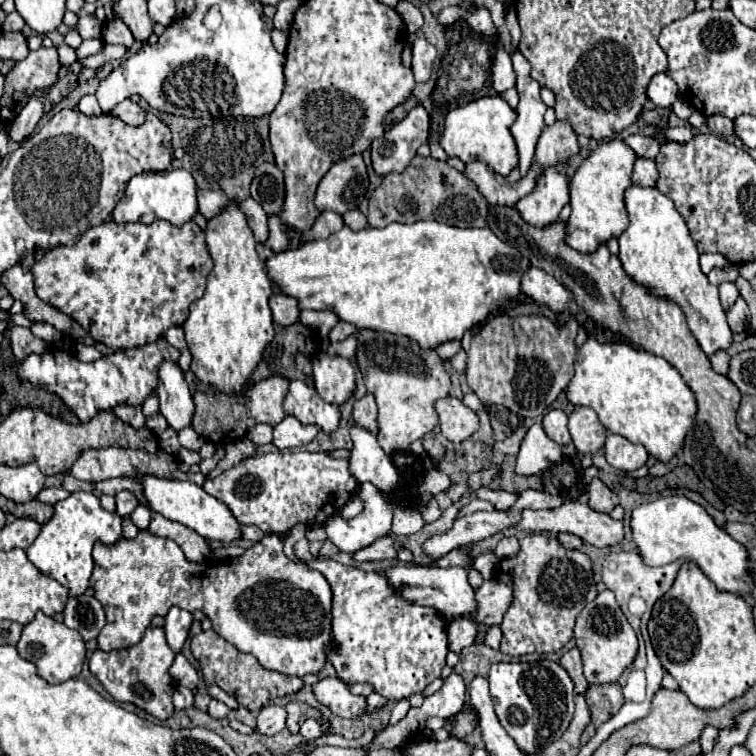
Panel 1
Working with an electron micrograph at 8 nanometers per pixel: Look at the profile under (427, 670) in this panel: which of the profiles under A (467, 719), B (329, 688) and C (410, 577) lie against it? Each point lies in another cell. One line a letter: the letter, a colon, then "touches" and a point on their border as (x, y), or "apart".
A: apart
B: touches (342, 681)
C: touches (405, 599)

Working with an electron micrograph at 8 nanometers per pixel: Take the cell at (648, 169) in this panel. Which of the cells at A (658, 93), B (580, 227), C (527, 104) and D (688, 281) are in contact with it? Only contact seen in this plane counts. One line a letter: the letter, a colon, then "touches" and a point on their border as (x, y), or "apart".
A: apart
B: touches (632, 170)
C: apart
D: touches (643, 185)

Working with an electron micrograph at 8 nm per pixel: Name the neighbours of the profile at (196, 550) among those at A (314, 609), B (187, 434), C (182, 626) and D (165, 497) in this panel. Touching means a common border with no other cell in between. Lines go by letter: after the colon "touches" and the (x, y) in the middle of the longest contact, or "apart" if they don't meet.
A: touches (178, 545)
B: apart
C: apart
D: touches (179, 523)

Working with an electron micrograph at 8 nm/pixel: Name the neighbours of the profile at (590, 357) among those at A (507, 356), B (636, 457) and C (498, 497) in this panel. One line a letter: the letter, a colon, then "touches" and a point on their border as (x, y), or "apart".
A: touches (573, 369)
B: touches (631, 441)
C: apart

